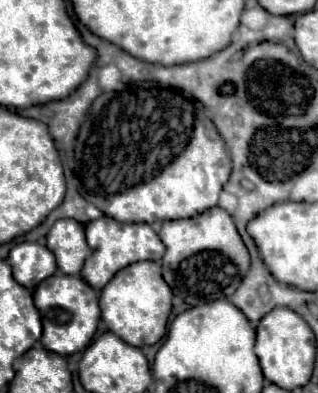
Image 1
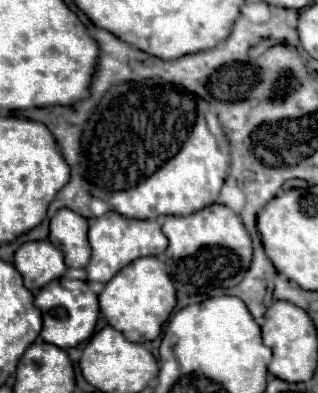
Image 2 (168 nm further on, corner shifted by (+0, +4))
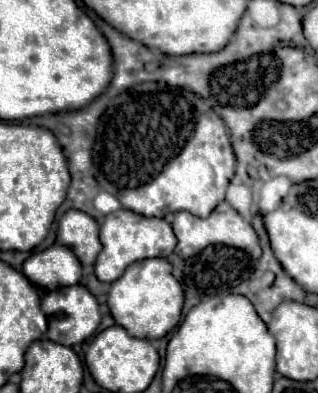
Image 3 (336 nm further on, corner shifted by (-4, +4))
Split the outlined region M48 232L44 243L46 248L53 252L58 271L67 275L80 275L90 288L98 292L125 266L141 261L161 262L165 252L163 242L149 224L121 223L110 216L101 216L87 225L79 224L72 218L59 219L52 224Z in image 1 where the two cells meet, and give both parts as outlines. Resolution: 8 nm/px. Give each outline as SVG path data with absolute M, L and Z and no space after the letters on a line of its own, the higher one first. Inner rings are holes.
M101 216L84 225L84 232L90 256L86 257L80 276L98 292L125 266L141 261L161 262L165 252L163 242L147 223L121 223L110 216Z
M72 218L59 219L48 232L44 243L53 252L58 271L67 275L80 275L86 257L90 256L84 225Z

